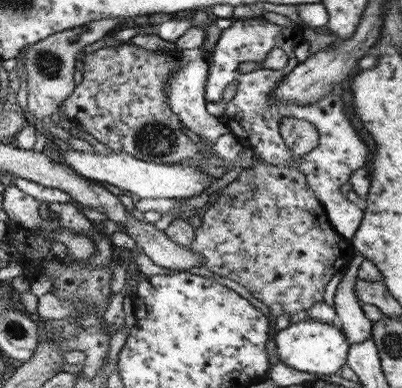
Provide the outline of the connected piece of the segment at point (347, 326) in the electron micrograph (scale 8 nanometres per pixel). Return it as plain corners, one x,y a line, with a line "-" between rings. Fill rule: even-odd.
356,258
338,285
334,298
337,322
341,326
348,343
364,343
371,337
373,322
366,318
356,297
355,281
362,258

